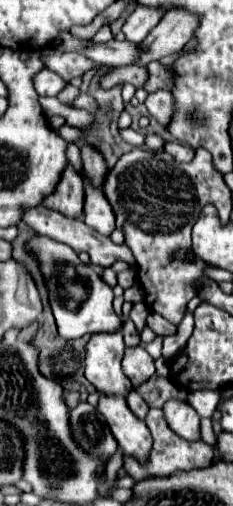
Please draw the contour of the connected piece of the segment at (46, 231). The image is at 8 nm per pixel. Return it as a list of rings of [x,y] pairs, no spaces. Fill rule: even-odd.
[[[42,203],[36,205],[36,207],[30,207],[30,209],[24,209],[22,213],[22,221],[26,225],[30,225],[38,235],[44,235],[44,237],[50,237],[54,241],[60,241],[68,247],[72,247],[76,253],[88,253],[90,255],[90,263],[92,265],[98,265],[98,267],[112,267],[116,261],[124,261],[130,265],[130,269],[136,269],[138,263],[130,251],[130,247],[126,245],[116,245],[110,241],[110,237],[104,237],[100,235],[98,231],[92,231],[82,219],[70,219],[58,211],[52,211],[48,207],[44,207]]]

